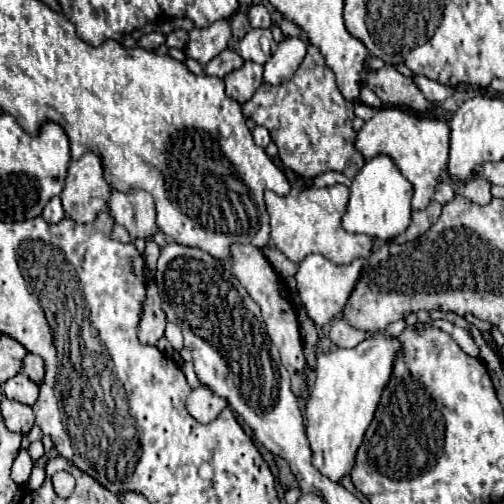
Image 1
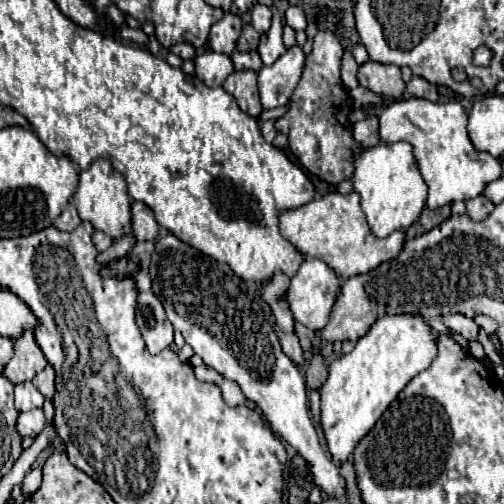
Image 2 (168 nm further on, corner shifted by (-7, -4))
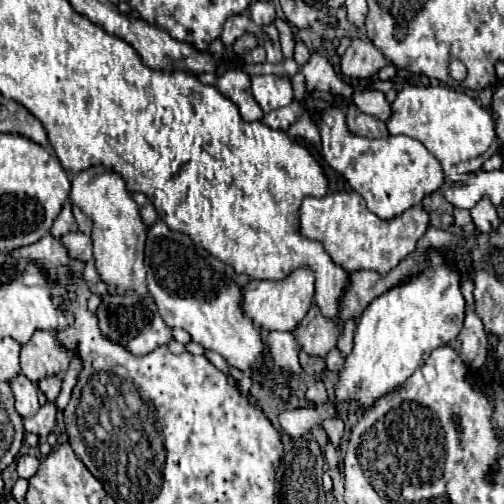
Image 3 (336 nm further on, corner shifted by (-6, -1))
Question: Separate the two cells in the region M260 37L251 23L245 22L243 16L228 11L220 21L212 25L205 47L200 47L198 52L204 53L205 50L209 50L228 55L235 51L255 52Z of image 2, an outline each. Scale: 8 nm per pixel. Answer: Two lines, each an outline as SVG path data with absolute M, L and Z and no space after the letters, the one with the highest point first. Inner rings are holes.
M229 11L214 23L210 29L205 47L200 47L198 52L204 53L205 50L231 55L236 51L236 43L244 25L243 16L231 14Z
M249 21L244 22L241 36L238 37L236 43L236 51L238 52L255 52L259 46L261 35L254 30Z

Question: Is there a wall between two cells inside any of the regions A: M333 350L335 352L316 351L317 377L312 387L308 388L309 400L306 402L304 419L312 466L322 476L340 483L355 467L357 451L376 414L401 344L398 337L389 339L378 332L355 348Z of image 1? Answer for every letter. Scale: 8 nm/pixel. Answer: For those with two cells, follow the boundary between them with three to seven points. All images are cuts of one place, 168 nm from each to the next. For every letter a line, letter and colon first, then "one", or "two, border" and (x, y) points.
A: one

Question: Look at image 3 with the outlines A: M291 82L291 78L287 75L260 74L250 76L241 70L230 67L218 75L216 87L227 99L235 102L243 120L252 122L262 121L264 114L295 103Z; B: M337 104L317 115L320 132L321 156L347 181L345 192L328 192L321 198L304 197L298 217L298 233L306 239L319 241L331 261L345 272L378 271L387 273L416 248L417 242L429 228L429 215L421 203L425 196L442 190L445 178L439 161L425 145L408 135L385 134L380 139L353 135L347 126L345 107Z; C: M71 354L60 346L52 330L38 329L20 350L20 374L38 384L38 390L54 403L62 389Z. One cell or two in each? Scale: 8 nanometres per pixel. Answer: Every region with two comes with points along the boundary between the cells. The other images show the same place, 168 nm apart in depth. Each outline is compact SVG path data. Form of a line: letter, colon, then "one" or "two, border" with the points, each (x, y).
A: two, border (250, 76), (252, 97), (264, 113)
B: two, border (348, 188), (353, 189), (370, 210), (385, 220), (400, 214), (415, 204), (420, 204)
C: two, border (64, 372), (45, 375), (36, 382)

